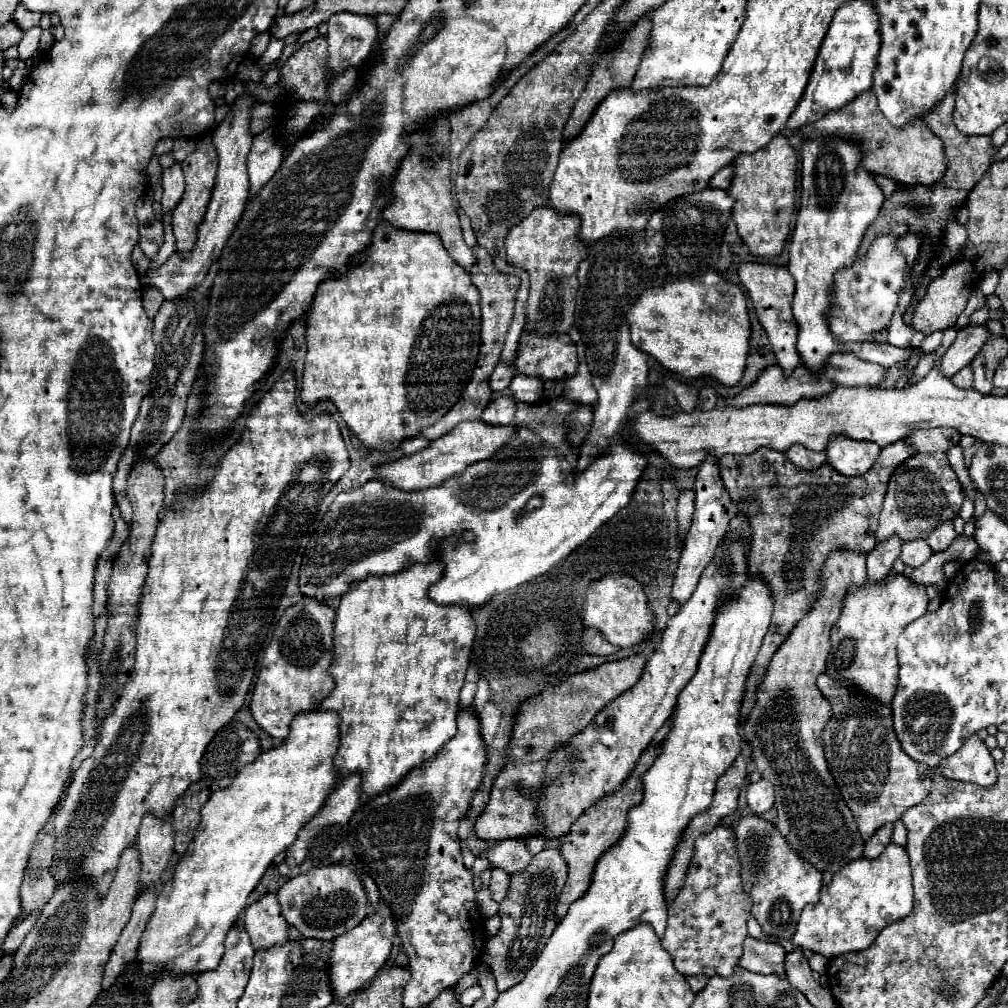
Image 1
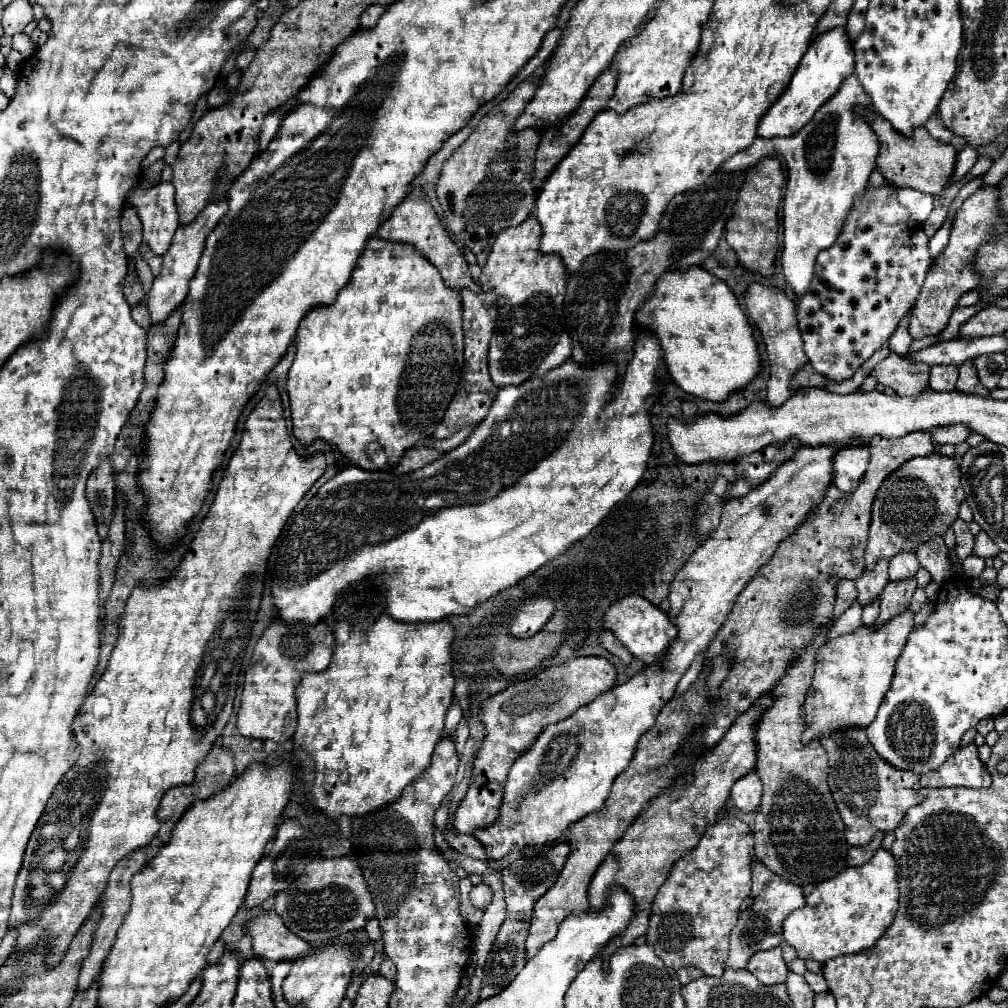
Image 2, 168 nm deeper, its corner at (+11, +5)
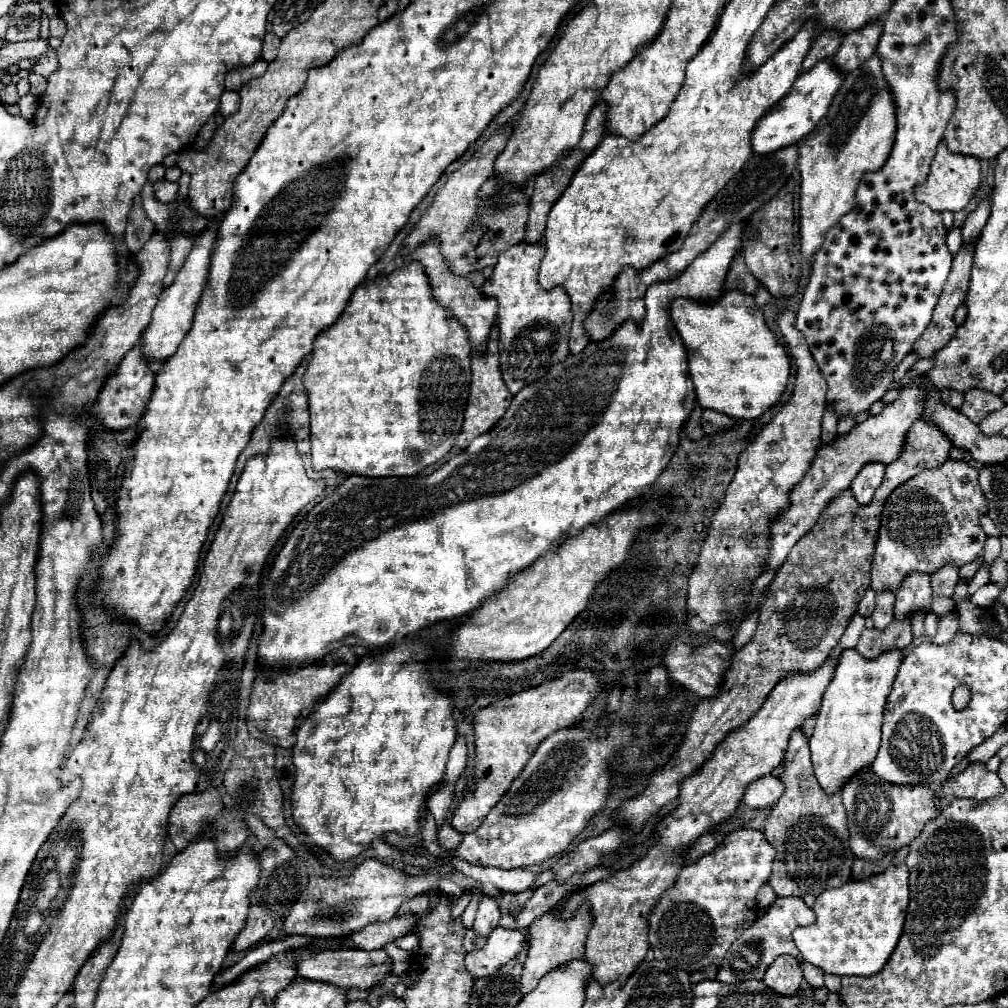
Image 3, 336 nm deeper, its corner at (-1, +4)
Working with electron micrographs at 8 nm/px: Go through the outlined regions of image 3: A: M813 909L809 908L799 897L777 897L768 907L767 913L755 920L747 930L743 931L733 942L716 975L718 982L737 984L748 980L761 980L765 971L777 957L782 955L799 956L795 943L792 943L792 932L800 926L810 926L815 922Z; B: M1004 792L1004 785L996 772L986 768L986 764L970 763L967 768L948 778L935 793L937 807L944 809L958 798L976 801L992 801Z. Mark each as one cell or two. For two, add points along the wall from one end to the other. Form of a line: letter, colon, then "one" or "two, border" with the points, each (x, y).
A: one
B: one

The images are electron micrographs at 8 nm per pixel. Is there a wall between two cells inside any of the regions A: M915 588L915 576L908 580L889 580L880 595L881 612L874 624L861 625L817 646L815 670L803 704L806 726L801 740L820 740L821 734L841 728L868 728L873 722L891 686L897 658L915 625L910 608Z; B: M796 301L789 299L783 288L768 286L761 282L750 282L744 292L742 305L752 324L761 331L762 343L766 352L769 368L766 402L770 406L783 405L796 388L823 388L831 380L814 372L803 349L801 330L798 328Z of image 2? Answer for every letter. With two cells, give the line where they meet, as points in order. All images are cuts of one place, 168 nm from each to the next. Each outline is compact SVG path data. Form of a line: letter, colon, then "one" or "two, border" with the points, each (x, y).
A: two, border (909, 606), (895, 613), (883, 623), (873, 624)
B: two, border (807, 362), (789, 378), (789, 385), (794, 390)

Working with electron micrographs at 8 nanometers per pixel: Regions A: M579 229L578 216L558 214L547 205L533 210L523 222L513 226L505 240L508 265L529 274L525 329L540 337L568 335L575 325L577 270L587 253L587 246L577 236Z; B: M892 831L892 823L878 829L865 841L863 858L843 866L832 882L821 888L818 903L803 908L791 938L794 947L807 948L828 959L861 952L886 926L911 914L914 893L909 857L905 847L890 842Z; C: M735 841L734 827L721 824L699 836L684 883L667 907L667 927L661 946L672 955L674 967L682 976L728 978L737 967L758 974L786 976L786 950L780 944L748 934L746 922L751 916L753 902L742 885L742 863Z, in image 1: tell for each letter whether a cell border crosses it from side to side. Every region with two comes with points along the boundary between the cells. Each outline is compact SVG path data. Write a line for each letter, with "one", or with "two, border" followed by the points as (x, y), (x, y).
A: one
B: two, border (890, 842), (878, 857), (872, 859), (863, 858)
C: two, border (748, 934), (742, 944), (742, 952), (738, 961), (739, 966)

